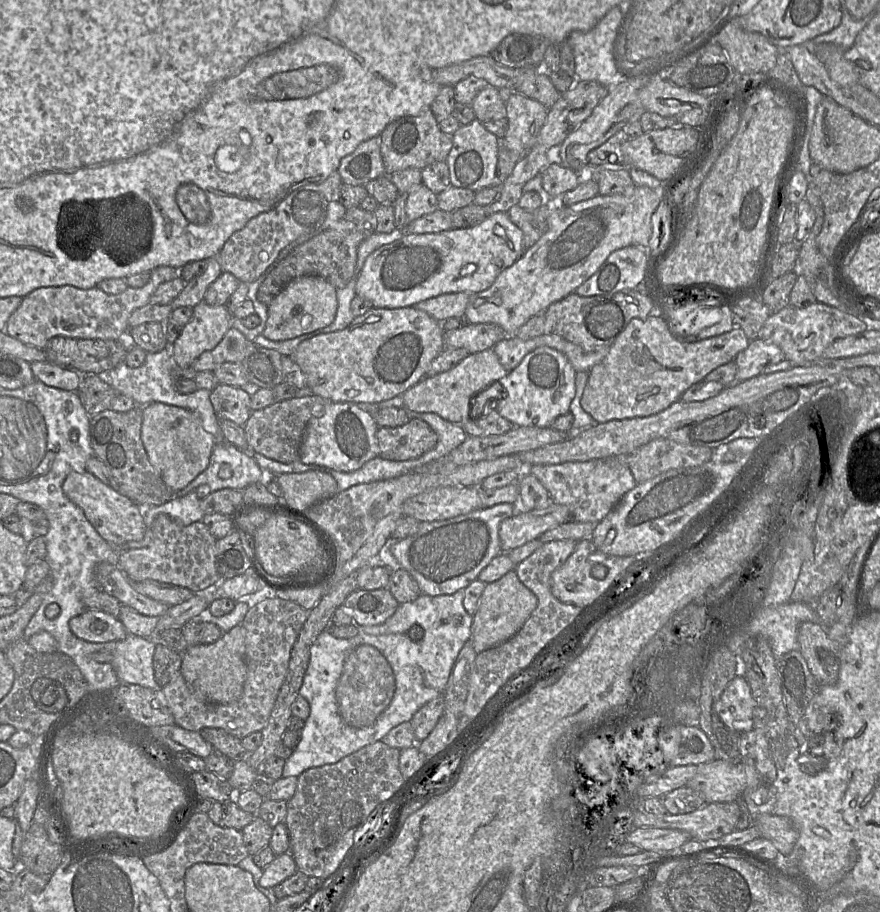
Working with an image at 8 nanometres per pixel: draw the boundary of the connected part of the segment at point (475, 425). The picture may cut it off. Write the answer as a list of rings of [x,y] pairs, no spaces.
[[[492,406],[475,411],[475,417],[461,426],[468,436],[475,437],[502,435],[514,428],[514,425],[502,417]]]

